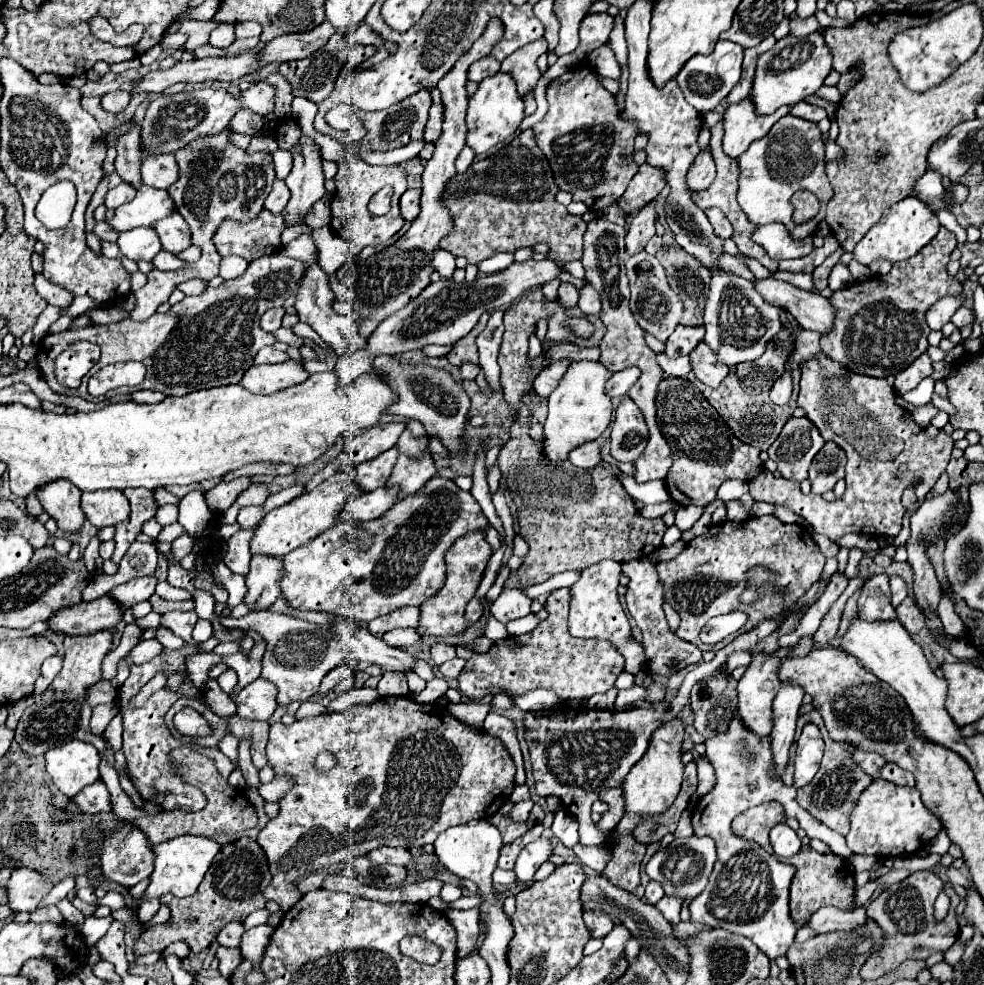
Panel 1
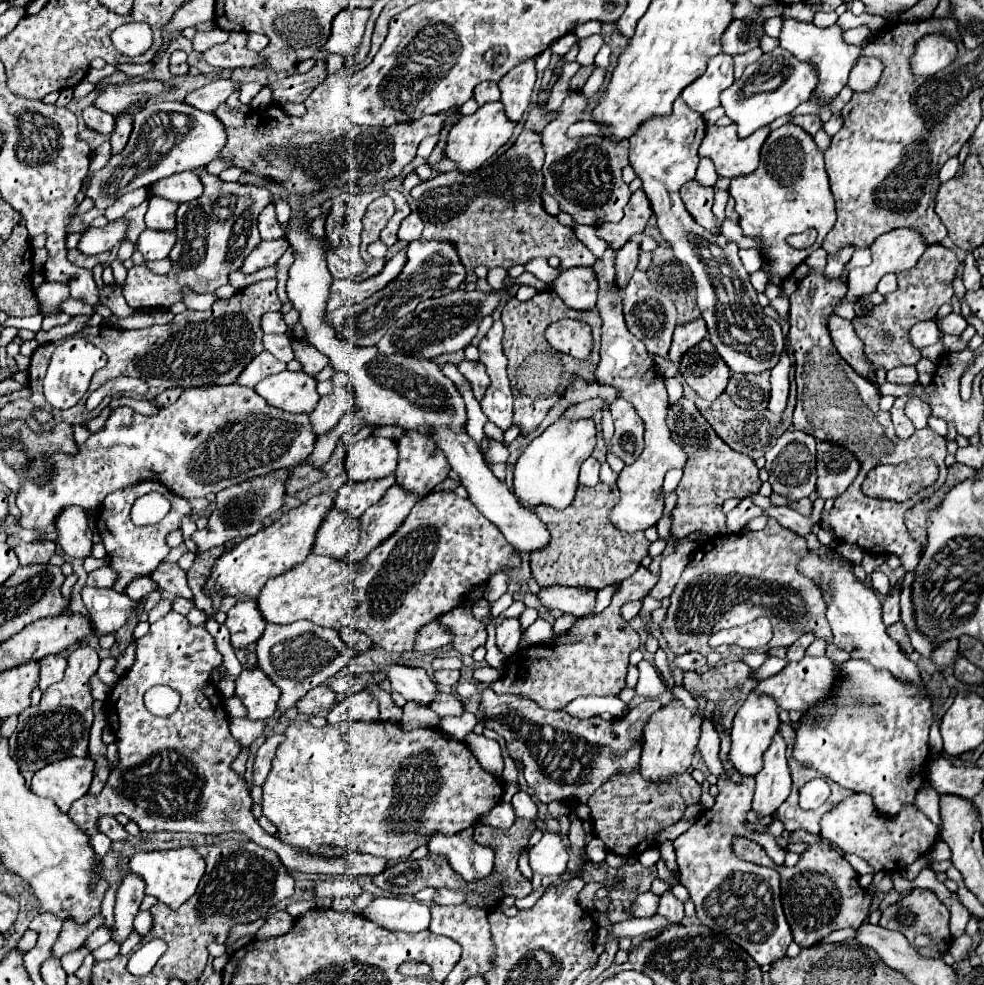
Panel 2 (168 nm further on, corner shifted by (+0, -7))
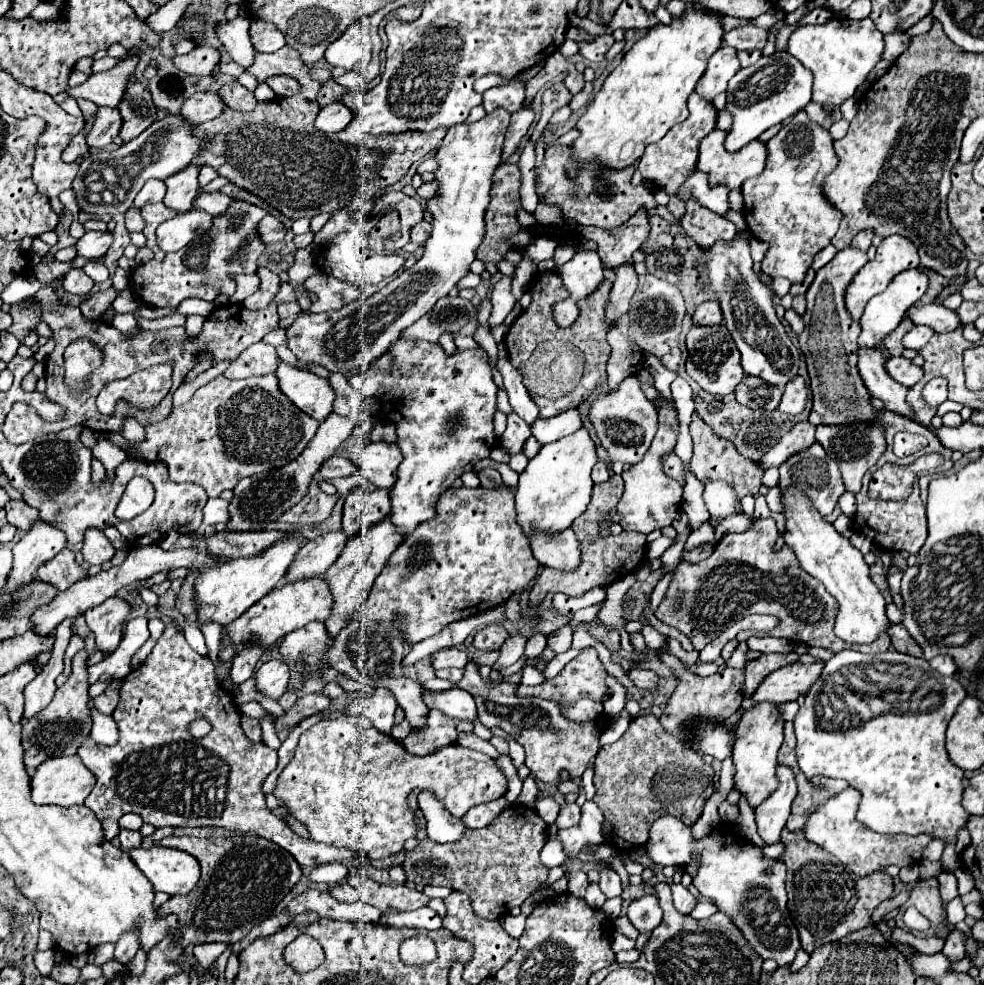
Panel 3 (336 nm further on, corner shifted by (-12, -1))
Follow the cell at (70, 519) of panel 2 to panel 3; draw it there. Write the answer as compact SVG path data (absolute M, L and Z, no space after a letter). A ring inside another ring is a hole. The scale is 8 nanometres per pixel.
M86 530L84 542L82 542L82 556L88 564L102 564L114 556L112 542L104 536L102 530Z

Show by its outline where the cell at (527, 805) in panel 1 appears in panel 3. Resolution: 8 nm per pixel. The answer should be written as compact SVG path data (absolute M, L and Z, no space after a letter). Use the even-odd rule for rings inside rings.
M502 796L502 798L498 798L498 800L492 800L492 802L474 806L472 810L468 810L468 814L466 814L462 820L464 820L464 824L466 824L468 828L484 828L484 826L488 826L492 820L496 820L506 808L508 808L508 800Z

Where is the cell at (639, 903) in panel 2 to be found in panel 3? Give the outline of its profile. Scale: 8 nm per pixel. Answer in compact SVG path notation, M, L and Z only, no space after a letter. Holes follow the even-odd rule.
M646 894L628 906L628 918L638 932L652 932L662 920L660 902L656 902L654 894Z

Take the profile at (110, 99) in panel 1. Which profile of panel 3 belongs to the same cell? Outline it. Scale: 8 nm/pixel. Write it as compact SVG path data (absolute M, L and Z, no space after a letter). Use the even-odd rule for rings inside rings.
M100 106L96 112L96 122L86 136L86 142L88 142L88 146L104 148L106 144L110 144L118 136L120 128L122 128L120 112L116 108Z

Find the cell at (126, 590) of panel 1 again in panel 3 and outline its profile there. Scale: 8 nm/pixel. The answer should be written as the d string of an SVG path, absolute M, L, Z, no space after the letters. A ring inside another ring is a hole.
M112 596L104 600L100 606L88 608L84 612L88 626L96 636L96 646L102 652L110 654L118 648L122 638L122 628L130 612L132 612L132 604L120 596Z

